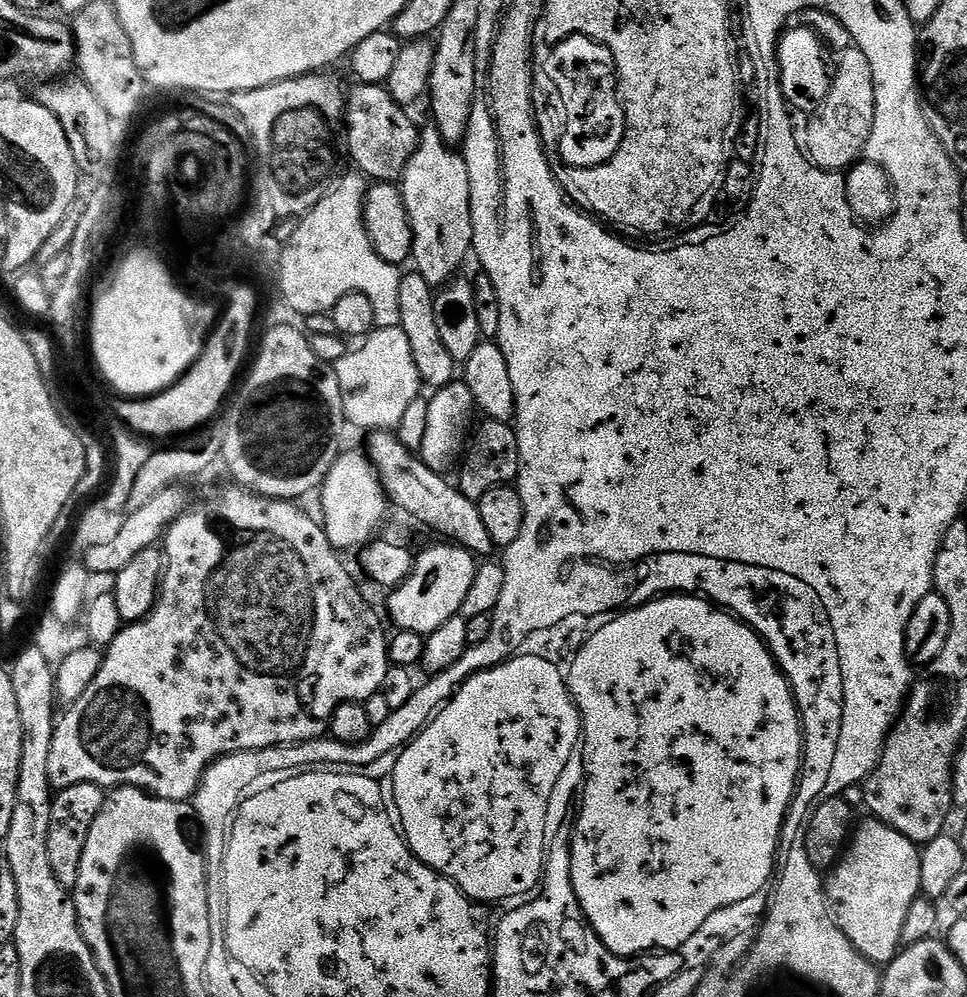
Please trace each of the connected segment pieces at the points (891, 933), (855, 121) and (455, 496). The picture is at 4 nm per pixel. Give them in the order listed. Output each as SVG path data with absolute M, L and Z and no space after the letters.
M875 818L855 825L850 843L827 873L824 894L836 925L862 955L877 966L886 966L901 951L902 925L910 902L921 895L920 848Z
M855 46L848 47L833 69L832 84L828 94L817 104L820 117L809 122L803 135L805 153L812 162L824 164L824 170L836 170L836 166L854 166L859 161L873 129L876 109L876 87L873 70L866 54Z
M373 431L367 438L369 440L368 448L366 447L366 455L371 461L376 475L379 477L380 485L384 487L385 496L395 507L397 504L406 515L413 516L418 523L425 524L432 532L437 532L440 535L437 537L459 544L467 552L471 552L473 556L477 558L491 557L488 555L494 552L494 545L490 538L490 533L486 531L486 525L482 522L480 505L477 501L466 498L466 494L462 494L453 481L451 484L448 478L445 478L441 473L427 468L419 455L401 442L399 435L395 431Z

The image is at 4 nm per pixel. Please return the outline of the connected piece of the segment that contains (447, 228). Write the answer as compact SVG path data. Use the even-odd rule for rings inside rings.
M421 131L420 143L402 177L402 191L414 234L411 263L414 271L422 274L433 290L439 290L459 273L456 271L463 266L464 259L474 252L468 163L437 132Z

